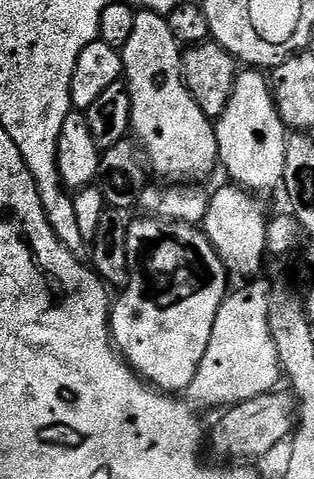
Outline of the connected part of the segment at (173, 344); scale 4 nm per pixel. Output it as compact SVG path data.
M149 215L138 217L128 225L128 281L119 290L120 298L110 305L112 340L124 360L149 385L161 391L184 391L194 379L210 344L215 316L230 292L230 274L199 224Z

